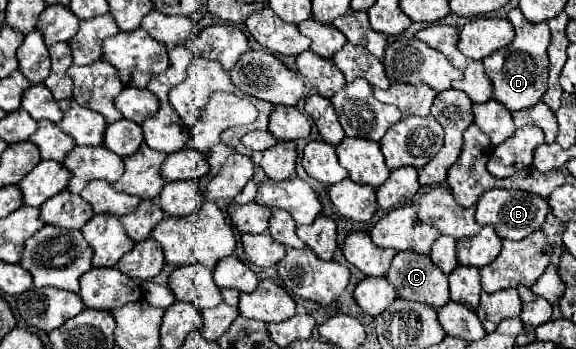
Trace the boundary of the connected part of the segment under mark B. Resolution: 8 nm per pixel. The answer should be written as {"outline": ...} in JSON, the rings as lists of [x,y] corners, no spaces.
{"outline":[[[490,189],[482,193],[482,199],[476,205],[476,221],[480,225],[492,225],[502,239],[524,239],[542,227],[548,215],[548,201],[540,195],[518,191],[518,189]]]}

